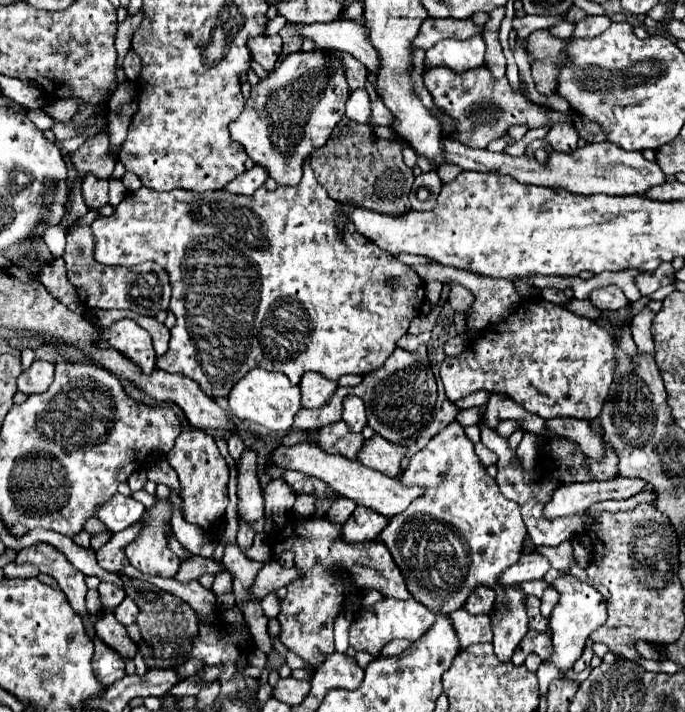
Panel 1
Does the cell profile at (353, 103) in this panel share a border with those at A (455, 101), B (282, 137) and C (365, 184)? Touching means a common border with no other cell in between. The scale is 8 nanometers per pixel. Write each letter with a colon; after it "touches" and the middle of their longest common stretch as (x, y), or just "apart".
A: apart
B: touches (345, 102)
C: touches (357, 122)

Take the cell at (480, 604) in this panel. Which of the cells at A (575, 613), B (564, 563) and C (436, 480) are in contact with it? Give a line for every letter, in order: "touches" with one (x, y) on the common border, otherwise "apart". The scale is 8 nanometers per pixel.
A: apart
B: apart
C: touches (476, 588)

